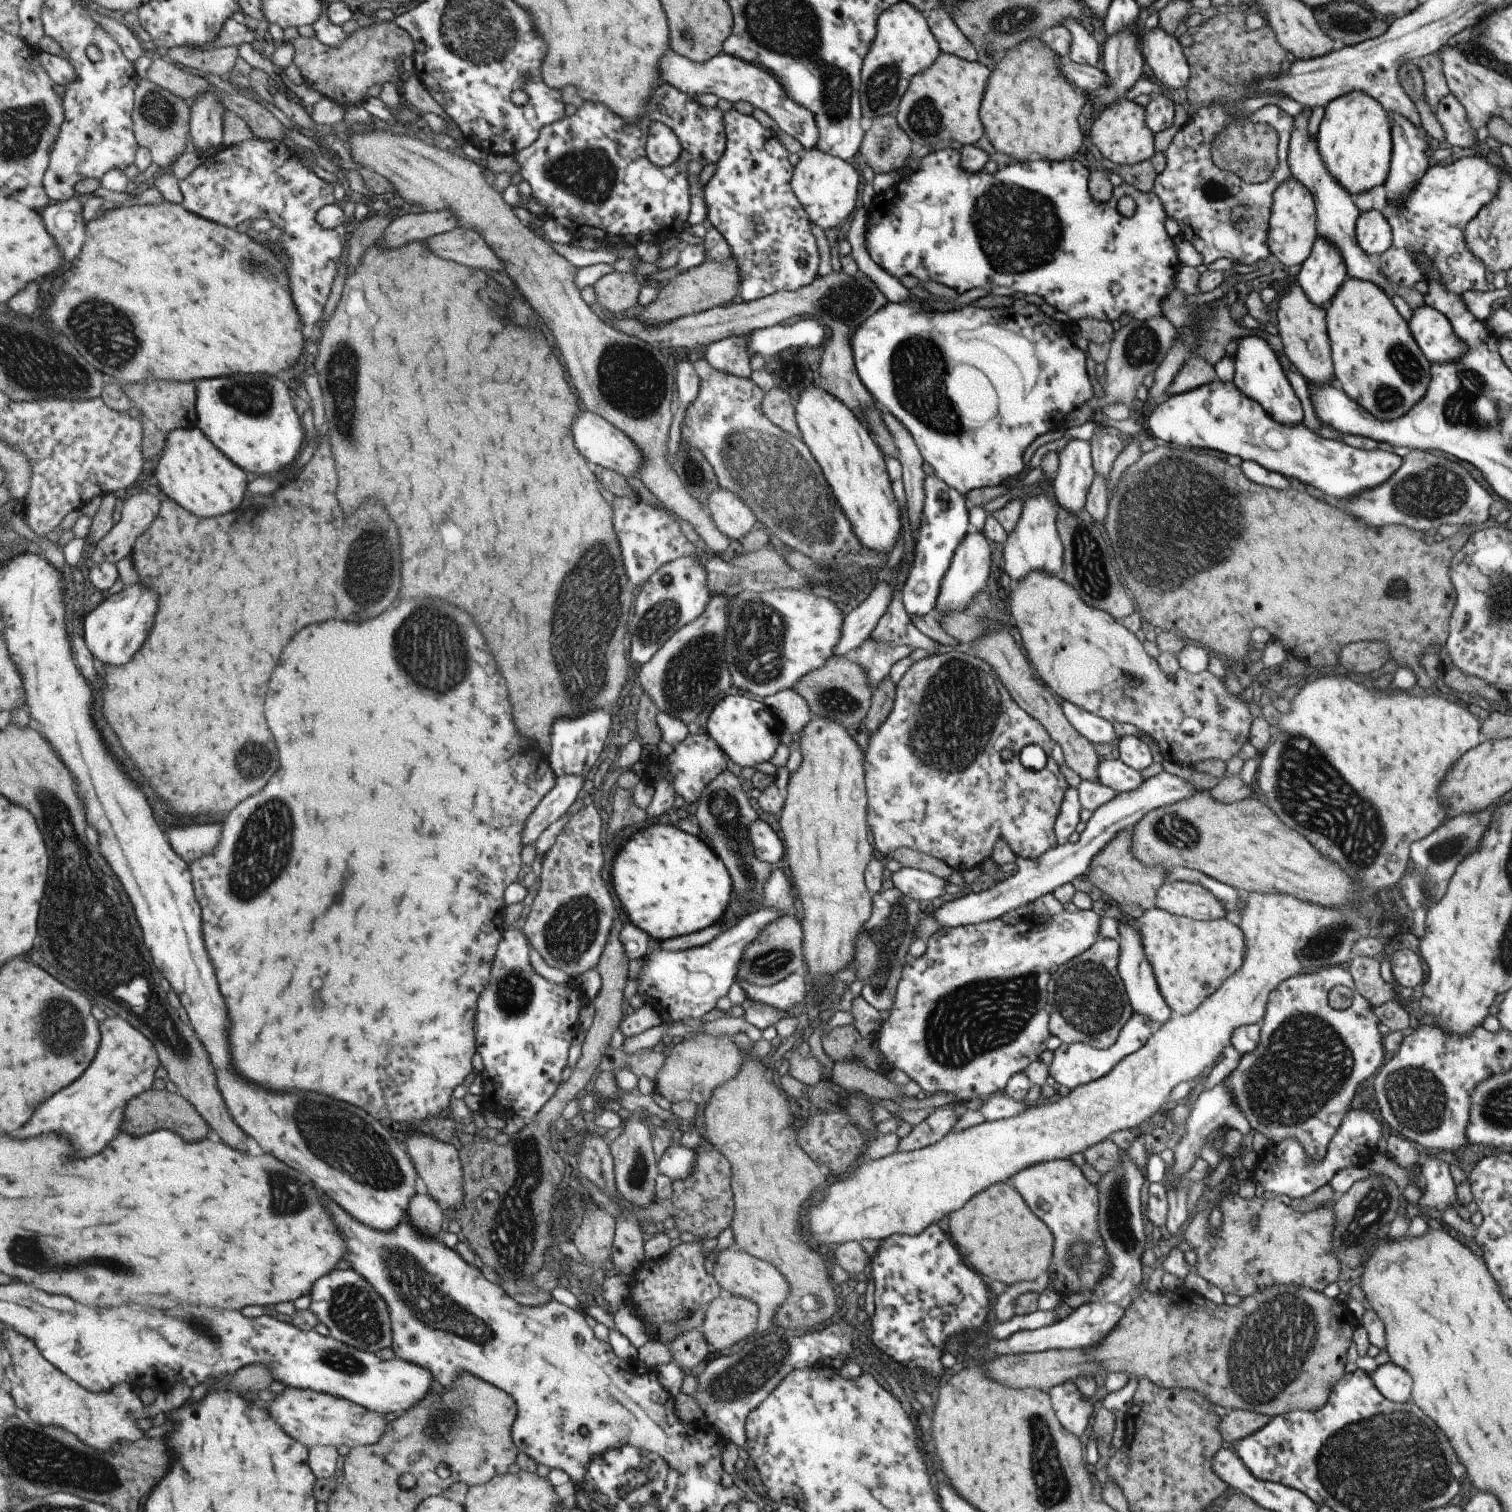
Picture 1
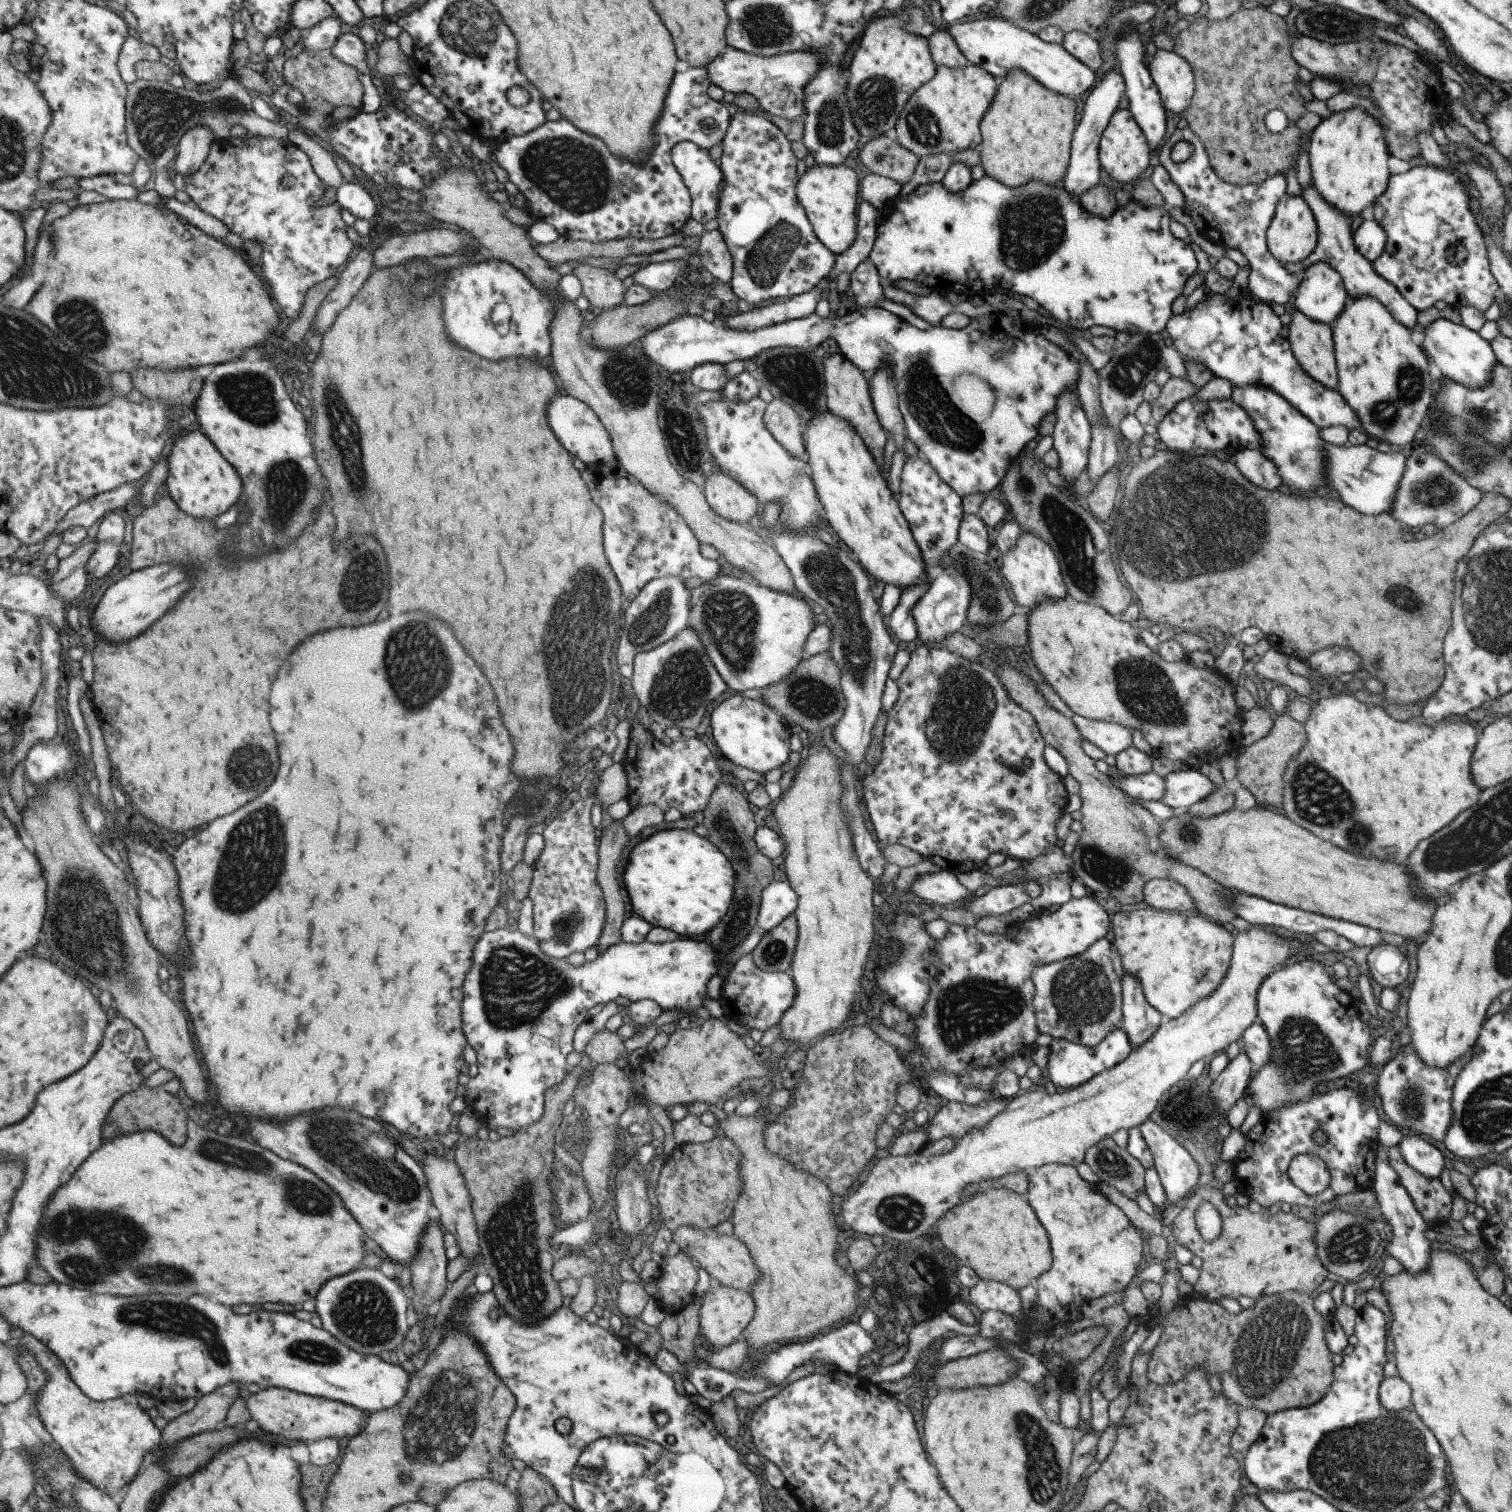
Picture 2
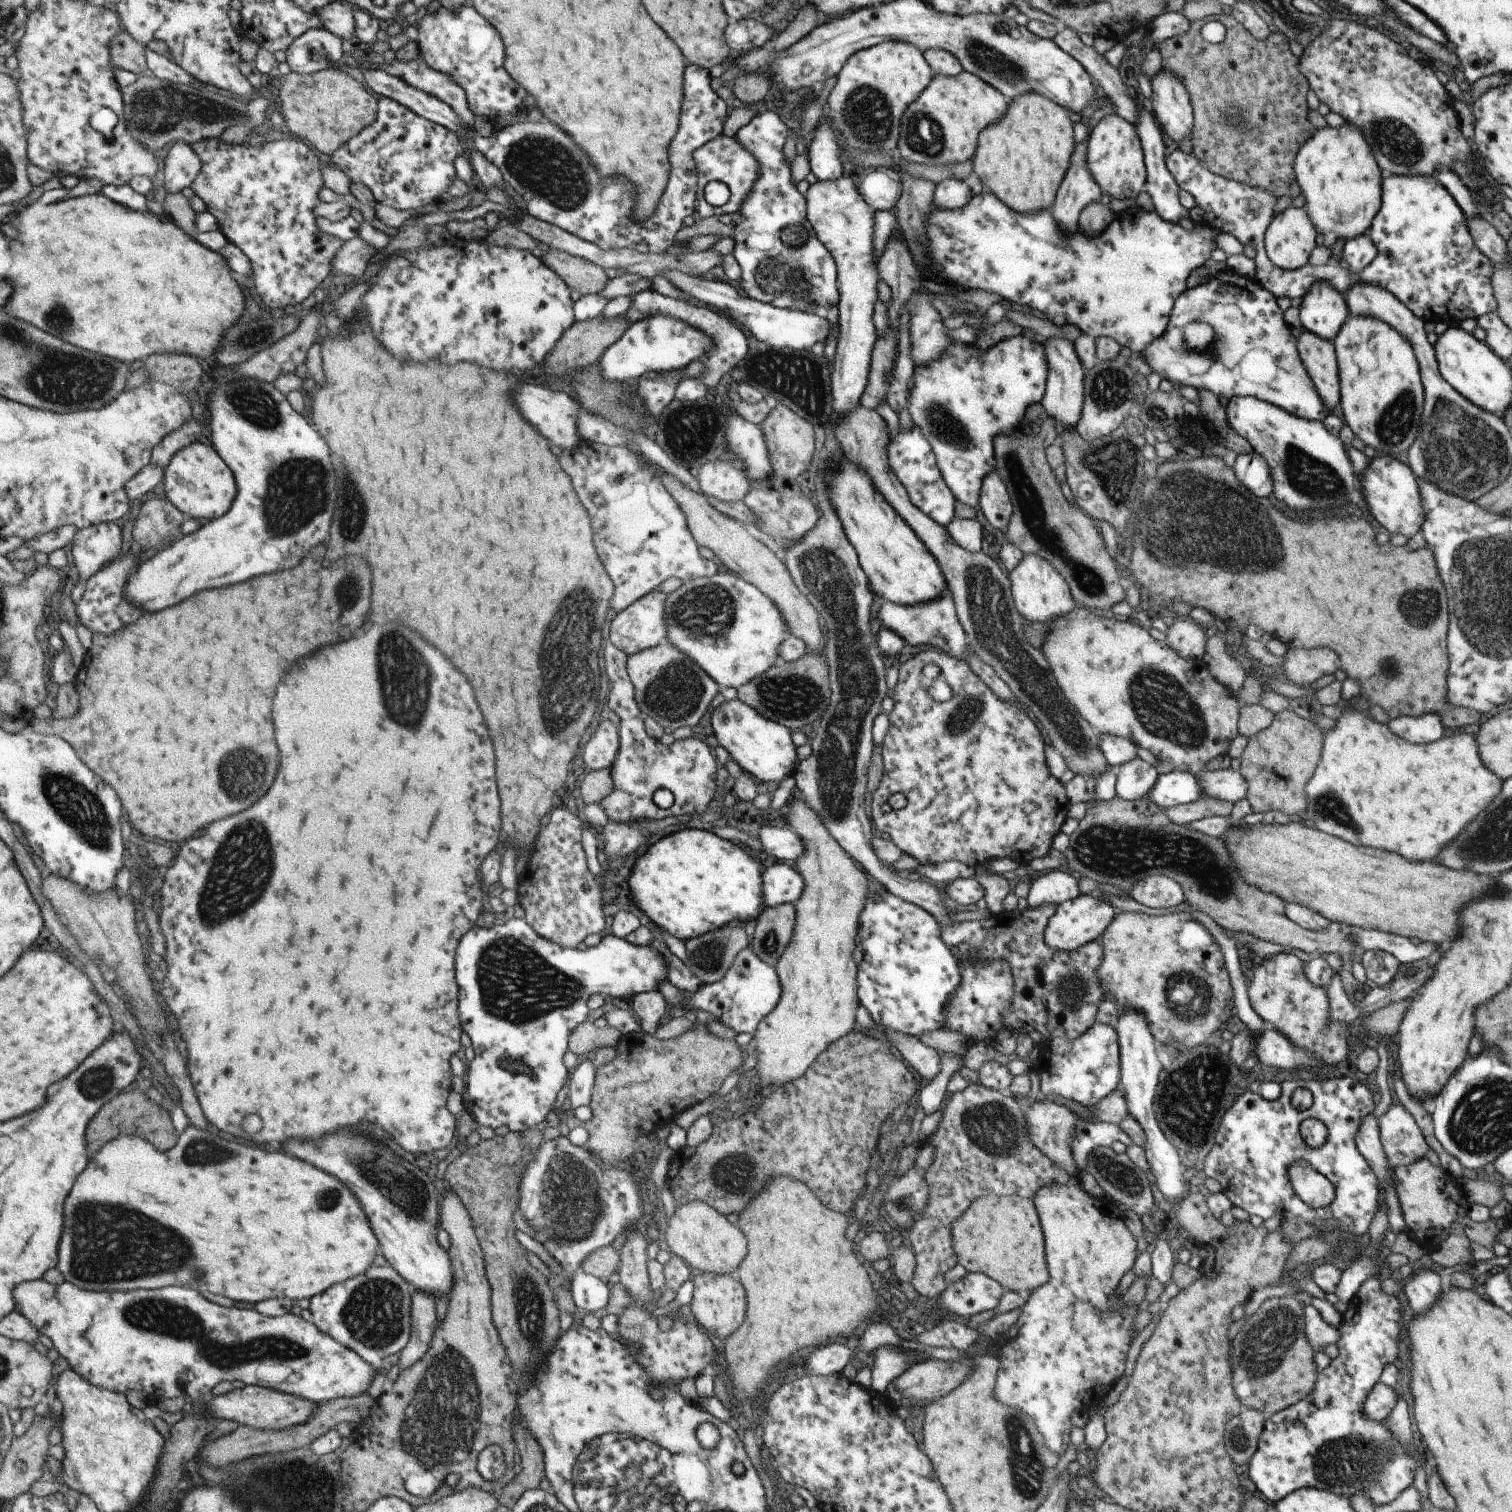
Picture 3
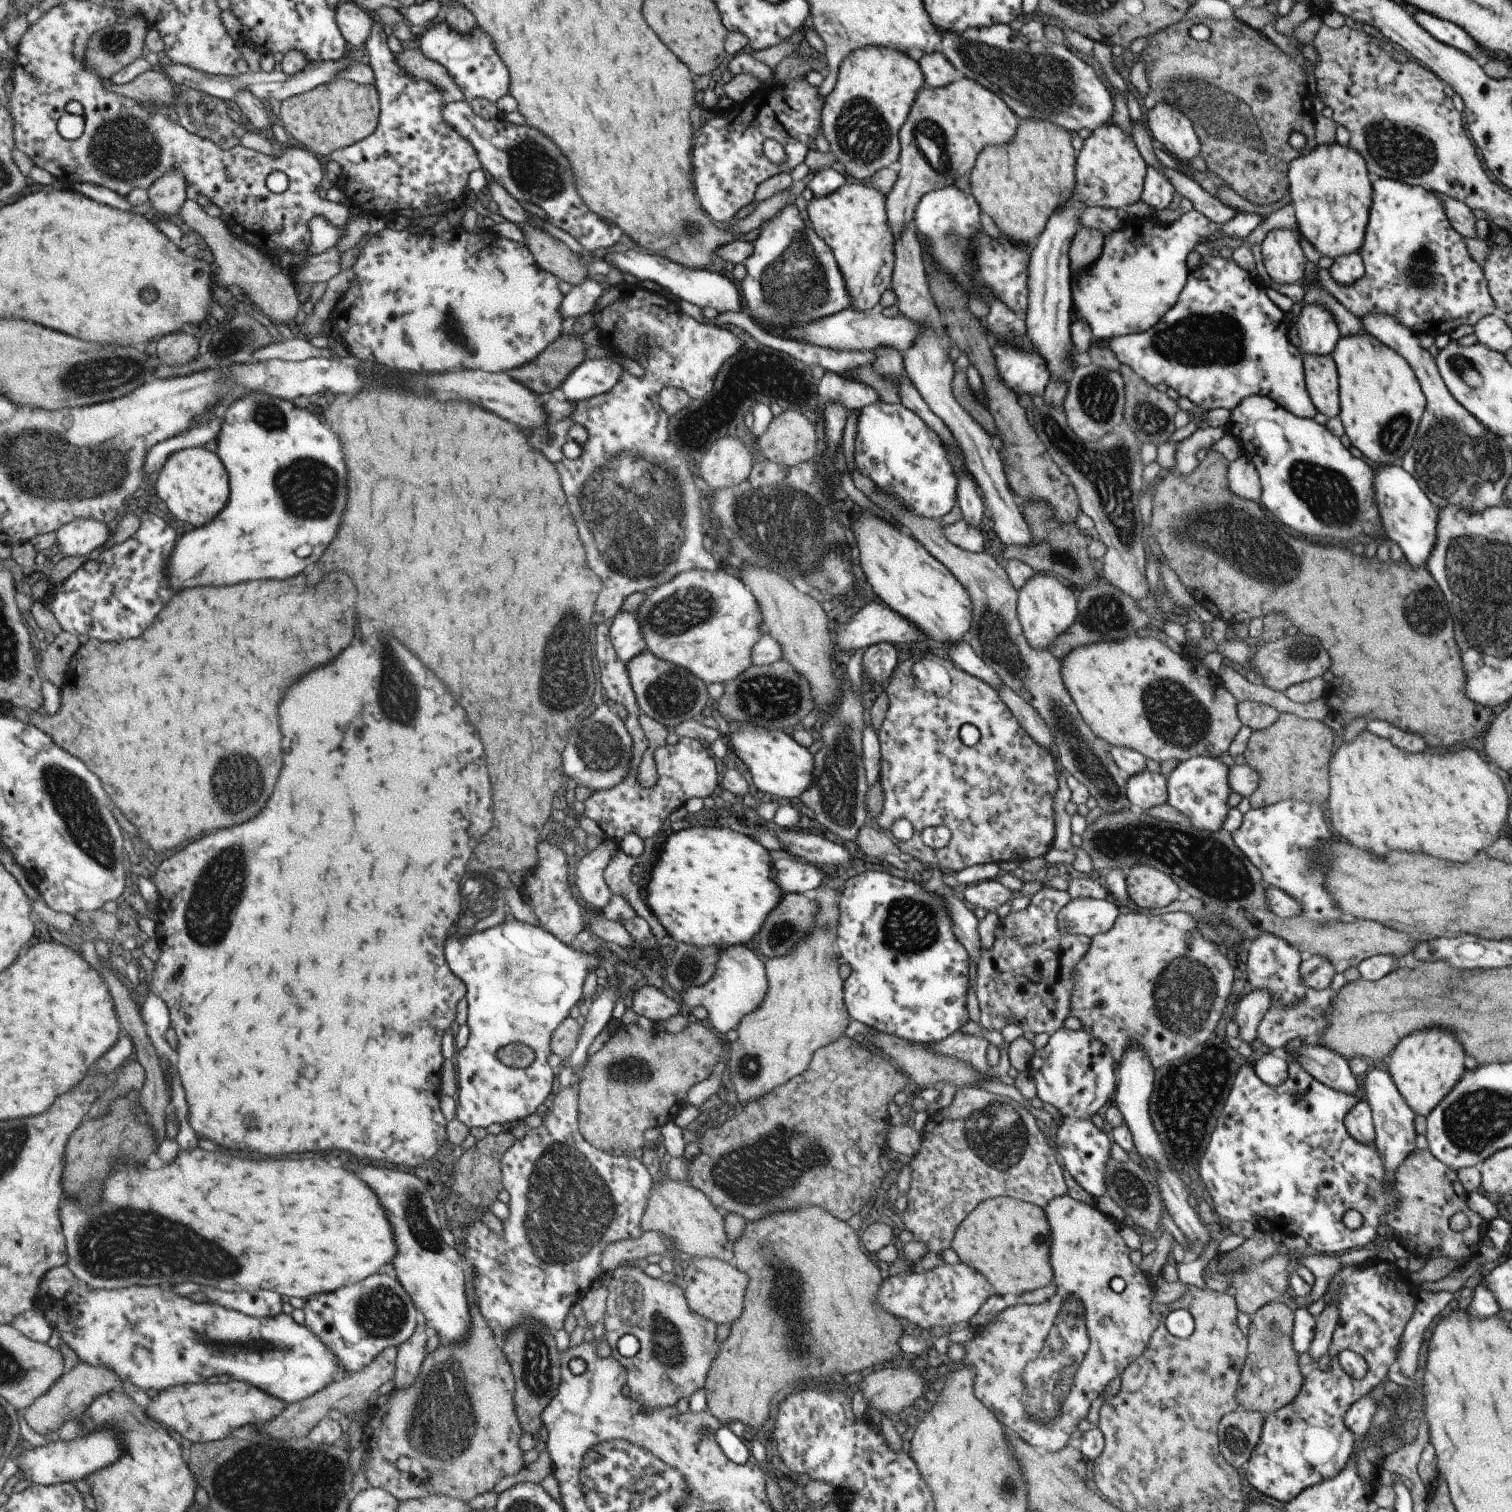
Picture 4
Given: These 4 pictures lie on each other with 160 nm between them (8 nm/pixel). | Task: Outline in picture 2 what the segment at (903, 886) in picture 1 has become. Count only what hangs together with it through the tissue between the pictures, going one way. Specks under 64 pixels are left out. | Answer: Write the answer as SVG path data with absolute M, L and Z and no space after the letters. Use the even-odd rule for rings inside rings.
M941 870L919 875L909 888L917 901L931 900L932 907L935 908L950 902L959 902L971 893L959 884L955 875Z

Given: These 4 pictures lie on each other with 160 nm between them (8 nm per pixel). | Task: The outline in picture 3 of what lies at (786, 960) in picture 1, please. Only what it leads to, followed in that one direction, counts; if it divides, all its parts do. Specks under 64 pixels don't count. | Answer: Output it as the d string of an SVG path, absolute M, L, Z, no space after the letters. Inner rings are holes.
M792 903L763 909L755 918L751 950L765 964L774 967L792 935L795 911Z

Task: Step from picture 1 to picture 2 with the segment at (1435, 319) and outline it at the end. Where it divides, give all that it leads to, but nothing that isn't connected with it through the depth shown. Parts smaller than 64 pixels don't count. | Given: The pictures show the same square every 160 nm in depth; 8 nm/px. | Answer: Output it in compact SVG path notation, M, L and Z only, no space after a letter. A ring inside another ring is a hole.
M1438 318L1424 328L1419 347L1428 358L1432 370L1439 375L1468 387L1482 387L1490 383L1490 376L1496 362L1490 344L1475 331L1461 323L1455 324L1445 318Z

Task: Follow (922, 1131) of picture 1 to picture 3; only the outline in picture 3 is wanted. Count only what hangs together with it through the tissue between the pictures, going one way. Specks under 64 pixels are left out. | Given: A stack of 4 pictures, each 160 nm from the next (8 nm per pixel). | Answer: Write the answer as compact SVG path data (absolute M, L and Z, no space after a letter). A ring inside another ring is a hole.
M968 1084L965 1089L957 1091L955 1094L947 1094L942 1106L941 1118L937 1123L937 1128L931 1136L925 1138L924 1143L932 1144L935 1147L934 1160L931 1166L927 1168L924 1172L924 1181L928 1186L928 1200L925 1208L923 1209L922 1214L919 1219L912 1221L909 1224L909 1230L903 1233L905 1242L911 1247L915 1257L915 1268L912 1274L911 1284L917 1294L925 1296L925 1298L939 1298L940 1294L944 1291L946 1287L945 1281L943 1281L943 1274L947 1273L953 1266L956 1264L956 1256L953 1252L951 1243L950 1243L950 1226L955 1219L958 1219L959 1216L965 1212L965 1209L969 1206L969 1203L977 1197L995 1195L1000 1197L1008 1196L1020 1196L1021 1198L1031 1199L1034 1197L1034 1192L1038 1190L1039 1187L1042 1187L1047 1183L1057 1183L1065 1184L1072 1180L1072 1176L1068 1175L1061 1167L1056 1165L1054 1162L1051 1162L1045 1155L1039 1152L1038 1149L1030 1143L1026 1133L1026 1124L1024 1123L1024 1118L1022 1115L1021 1106L1016 1102L1014 1098L1008 1093L1002 1091L996 1091L995 1089L990 1089L989 1087L982 1086L981 1084Z

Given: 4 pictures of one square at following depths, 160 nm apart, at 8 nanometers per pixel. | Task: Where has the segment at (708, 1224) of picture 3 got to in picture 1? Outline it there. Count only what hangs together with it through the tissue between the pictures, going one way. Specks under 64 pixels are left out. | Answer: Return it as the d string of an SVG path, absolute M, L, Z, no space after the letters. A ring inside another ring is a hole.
M735 1246L719 1252L713 1264L714 1267L711 1275L719 1288L721 1288L722 1293L737 1295L738 1297L749 1299L756 1304L758 1308L757 1326L755 1326L753 1334L763 1334L774 1328L772 1322L774 1314L780 1305L784 1303L789 1292L788 1282L781 1276L781 1273L767 1261L752 1257Z

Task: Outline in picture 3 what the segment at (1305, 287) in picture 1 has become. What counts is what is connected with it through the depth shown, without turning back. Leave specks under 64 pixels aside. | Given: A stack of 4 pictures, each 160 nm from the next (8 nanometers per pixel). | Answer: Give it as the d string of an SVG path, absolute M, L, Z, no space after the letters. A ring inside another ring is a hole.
M1315 281L1298 306L1301 328L1331 342L1349 316L1344 295L1327 281Z

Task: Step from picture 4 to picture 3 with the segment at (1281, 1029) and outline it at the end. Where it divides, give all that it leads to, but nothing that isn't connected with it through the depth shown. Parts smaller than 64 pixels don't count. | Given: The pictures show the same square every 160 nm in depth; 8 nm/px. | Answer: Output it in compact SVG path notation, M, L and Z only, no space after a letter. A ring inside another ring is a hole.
M1332 972L1325 989L1328 996L1328 1021L1349 1023L1359 1016L1359 1008L1355 1011L1355 1001L1351 1001L1346 995L1337 972Z

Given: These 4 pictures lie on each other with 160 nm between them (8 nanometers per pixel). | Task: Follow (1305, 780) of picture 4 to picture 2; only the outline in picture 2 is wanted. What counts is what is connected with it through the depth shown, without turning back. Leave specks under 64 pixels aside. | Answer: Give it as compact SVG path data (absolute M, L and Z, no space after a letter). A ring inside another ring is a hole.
M1285 712L1273 716L1271 730L1257 742L1246 746L1236 754L1236 778L1241 786L1253 795L1256 805L1279 810L1282 801L1282 774L1285 765L1305 744L1306 736L1302 723L1291 719Z

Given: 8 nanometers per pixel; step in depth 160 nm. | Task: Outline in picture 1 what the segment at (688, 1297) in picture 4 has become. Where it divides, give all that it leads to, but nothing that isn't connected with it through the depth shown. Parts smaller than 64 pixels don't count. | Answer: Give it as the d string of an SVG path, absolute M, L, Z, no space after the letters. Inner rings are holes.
M722 1293L708 1302L701 1334L712 1351L725 1350L753 1334L757 1310L749 1299Z

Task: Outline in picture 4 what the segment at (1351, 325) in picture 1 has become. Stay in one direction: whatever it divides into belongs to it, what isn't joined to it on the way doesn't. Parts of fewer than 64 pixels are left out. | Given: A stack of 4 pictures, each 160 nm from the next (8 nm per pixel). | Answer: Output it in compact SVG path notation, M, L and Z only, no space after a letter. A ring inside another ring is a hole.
M1366 331L1340 337L1330 355L1336 368L1338 417L1344 434L1375 464L1396 464L1415 436L1425 404L1409 363Z

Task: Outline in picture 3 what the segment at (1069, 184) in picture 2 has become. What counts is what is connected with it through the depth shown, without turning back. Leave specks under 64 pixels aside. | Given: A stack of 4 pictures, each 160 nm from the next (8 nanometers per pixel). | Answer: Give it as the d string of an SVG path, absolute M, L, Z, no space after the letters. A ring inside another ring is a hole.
M1087 141L1075 144L1070 163L1059 183L1051 212L1060 229L1072 233L1078 226L1078 214L1089 201L1099 201L1100 188L1092 179L1086 163Z

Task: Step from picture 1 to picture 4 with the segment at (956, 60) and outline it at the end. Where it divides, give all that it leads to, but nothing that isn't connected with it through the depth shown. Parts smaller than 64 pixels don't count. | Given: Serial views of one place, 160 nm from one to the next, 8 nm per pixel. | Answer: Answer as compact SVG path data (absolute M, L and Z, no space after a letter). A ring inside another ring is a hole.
M967 77L952 81L942 87L925 87L918 90L906 121L898 130L900 151L894 187L884 198L889 232L896 239L906 226L912 226L914 210L923 193L953 185L955 178L970 174L976 156L985 146L1004 145L1011 142L1017 128L1017 118L1011 109L994 92Z

